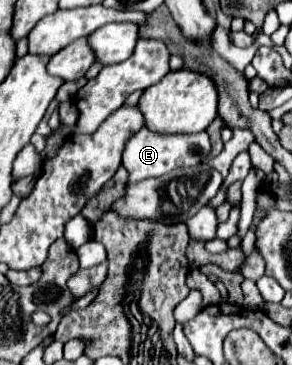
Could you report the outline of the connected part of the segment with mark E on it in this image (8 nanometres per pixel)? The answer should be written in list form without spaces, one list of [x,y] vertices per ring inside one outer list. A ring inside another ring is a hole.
[[[142,127],[132,139],[128,139],[124,155],[122,155],[122,165],[128,171],[128,183],[138,183],[150,177],[160,177],[180,167],[198,165],[206,153],[208,153],[208,133],[206,131],[200,135],[156,135],[148,131],[146,127]]]

